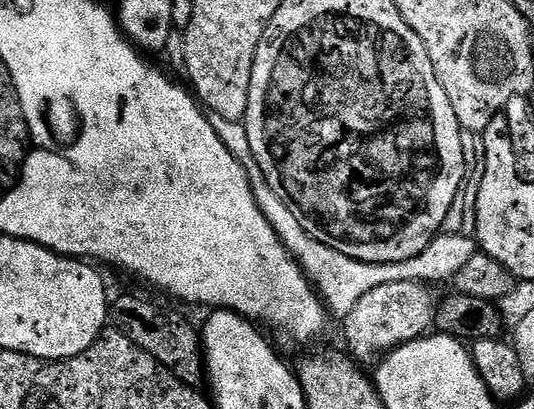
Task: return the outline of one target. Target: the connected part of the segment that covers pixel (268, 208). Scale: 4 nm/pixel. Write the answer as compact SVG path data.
M210 115L209 121L211 126L215 126L215 134L223 138L227 150L231 150L231 154L239 158L243 170L247 170L247 178L253 187L255 202L259 202L259 208L263 210L267 222L271 222L275 234L285 243L287 251L293 255L293 259L300 264L305 275L309 277L310 284L317 289L326 309L332 315L334 312L337 318L344 318L347 314L351 314L351 310L355 310L355 304L365 294L375 290L375 286L387 286L387 282L419 281L436 284L435 282L441 280L452 280L461 269L467 266L471 258L478 255L479 246L470 235L442 233L435 236L424 251L415 258L403 262L368 264L359 262L355 258L347 258L347 254L339 254L339 250L331 250L331 246L323 246L323 242L311 238L311 234L307 234L307 230L303 230L303 225L295 219L295 214L291 214L291 210L283 206L283 198L279 198L279 194L275 194L275 190L267 186L263 178L263 170L259 170L259 162L255 162L255 150L251 150L251 141L247 138L247 130L242 121L228 120L215 115Z

